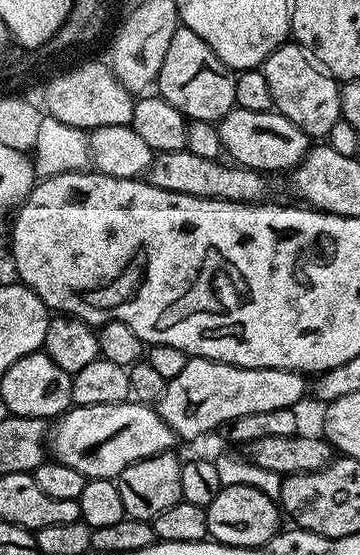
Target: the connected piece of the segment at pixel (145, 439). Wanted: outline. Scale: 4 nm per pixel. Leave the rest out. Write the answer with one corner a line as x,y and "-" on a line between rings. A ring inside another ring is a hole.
136,402
104,404
103,406
73,406
56,417
47,436
47,448
52,459
79,470
90,480
113,480
127,466
143,458
173,452
178,436
163,422
156,407

